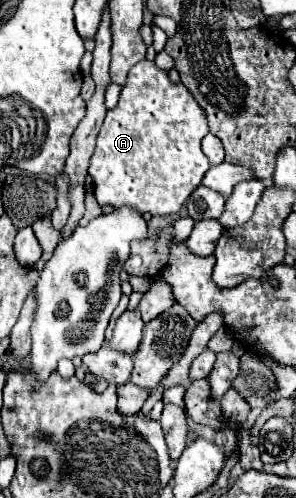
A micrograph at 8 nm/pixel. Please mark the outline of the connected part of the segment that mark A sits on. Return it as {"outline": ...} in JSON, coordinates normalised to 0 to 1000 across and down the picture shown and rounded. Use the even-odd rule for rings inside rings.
{"outline":[[[466,124],[412,177],[399,213],[365,221],[358,241],[338,257],[324,301],[304,321],[297,349],[318,357],[318,394],[338,414],[453,414],[466,426],[500,426],[514,434],[595,430],[635,394],[676,373],[689,345],[703,345],[709,325],[689,313],[676,285],[703,269],[703,241],[689,217],[655,201],[655,193],[622,177],[622,169],[581,169],[568,145],[534,141],[520,124]]]}

